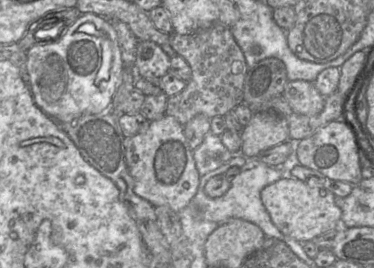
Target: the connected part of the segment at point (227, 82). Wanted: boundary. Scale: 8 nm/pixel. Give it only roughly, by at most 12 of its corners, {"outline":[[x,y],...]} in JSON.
{"outline":[[217,22],[169,44],[192,74],[168,97],[184,126],[243,103],[249,68]]}

